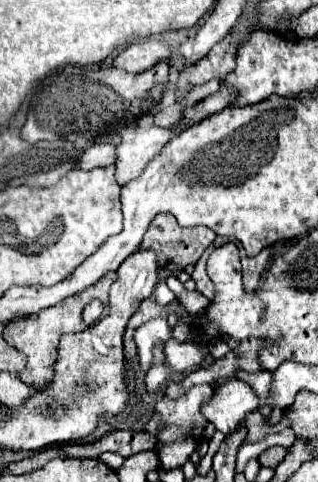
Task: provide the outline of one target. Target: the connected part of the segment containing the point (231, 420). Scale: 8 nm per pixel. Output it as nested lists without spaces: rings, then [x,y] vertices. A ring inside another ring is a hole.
[[[230,378],[214,392],[212,400],[202,406],[202,414],[216,426],[218,432],[228,436],[236,430],[240,420],[246,418],[246,414],[258,408],[260,396],[252,390],[252,386],[244,380]]]

